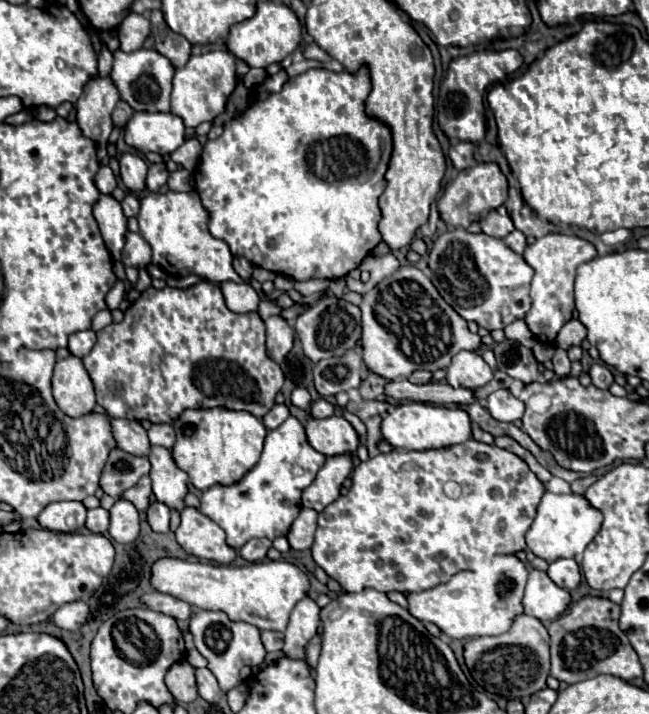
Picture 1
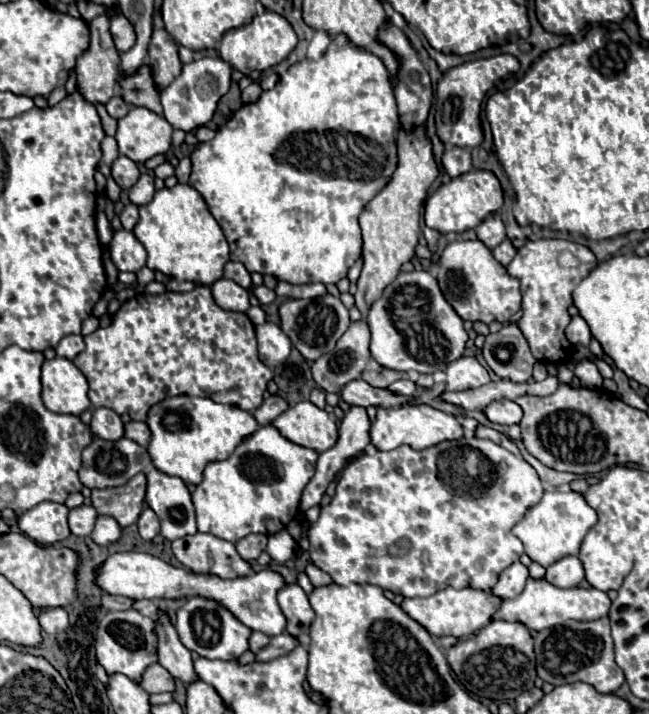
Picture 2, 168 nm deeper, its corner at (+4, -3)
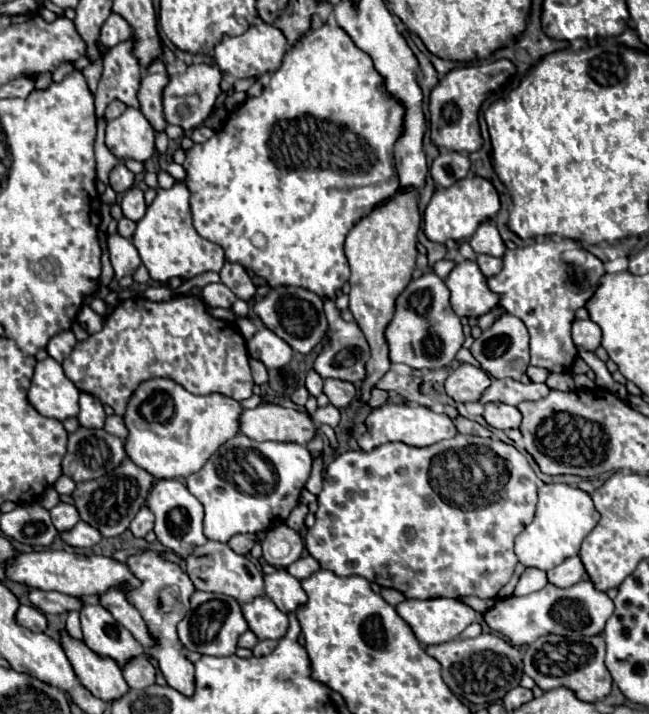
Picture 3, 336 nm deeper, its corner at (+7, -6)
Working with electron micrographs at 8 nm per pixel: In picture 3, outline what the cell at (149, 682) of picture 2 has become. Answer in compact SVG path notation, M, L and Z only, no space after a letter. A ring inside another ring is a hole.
M143 655L127 661L127 665L121 667L121 673L131 689L143 689L155 683L155 667Z

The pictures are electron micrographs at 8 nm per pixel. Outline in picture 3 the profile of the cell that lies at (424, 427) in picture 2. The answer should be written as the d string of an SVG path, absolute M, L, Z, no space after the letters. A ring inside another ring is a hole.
M385 403L385 405L373 409L369 413L369 417L365 419L365 425L367 425L367 433L357 439L357 443L363 451L371 451L377 445L383 445L389 441L401 441L401 443L407 443L413 447L427 447L427 445L433 445L437 441L451 439L457 435L455 423L447 415L439 415L427 407L407 405L407 403L401 403L401 405Z

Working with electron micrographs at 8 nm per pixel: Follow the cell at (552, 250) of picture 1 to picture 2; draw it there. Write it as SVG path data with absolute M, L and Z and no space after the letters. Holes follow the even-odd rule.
M528 240L514 256L514 260L506 266L512 276L520 278L522 290L522 318L516 326L522 330L524 338L530 344L530 350L540 362L564 362L572 358L572 344L564 336L564 328L570 322L568 308L572 306L572 290L578 282L596 266L596 256L582 244L574 244L568 240ZM570 250L580 264L574 268L564 268L558 262L558 256Z

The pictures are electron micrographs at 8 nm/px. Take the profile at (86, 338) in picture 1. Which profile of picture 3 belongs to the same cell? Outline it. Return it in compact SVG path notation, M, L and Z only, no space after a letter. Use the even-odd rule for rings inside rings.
M63 331L63 333L57 333L55 337L51 337L51 341L47 343L45 349L47 349L47 353L49 353L55 361L61 363L65 357L71 355L75 343L77 343L77 339L75 339L73 331Z

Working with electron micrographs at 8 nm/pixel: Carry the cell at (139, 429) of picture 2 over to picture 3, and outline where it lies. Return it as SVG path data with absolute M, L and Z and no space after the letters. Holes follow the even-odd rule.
M107 415L103 429L107 433L119 437L119 439L125 439L127 437L127 427L125 427L125 423L123 423L123 419L119 415Z

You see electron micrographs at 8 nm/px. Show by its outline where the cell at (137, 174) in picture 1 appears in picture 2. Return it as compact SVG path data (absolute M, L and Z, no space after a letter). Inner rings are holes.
M118 156L112 164L112 178L116 180L116 184L122 188L122 190L130 190L138 178L140 178L140 170L136 166L136 162L132 162L130 158L126 156Z

